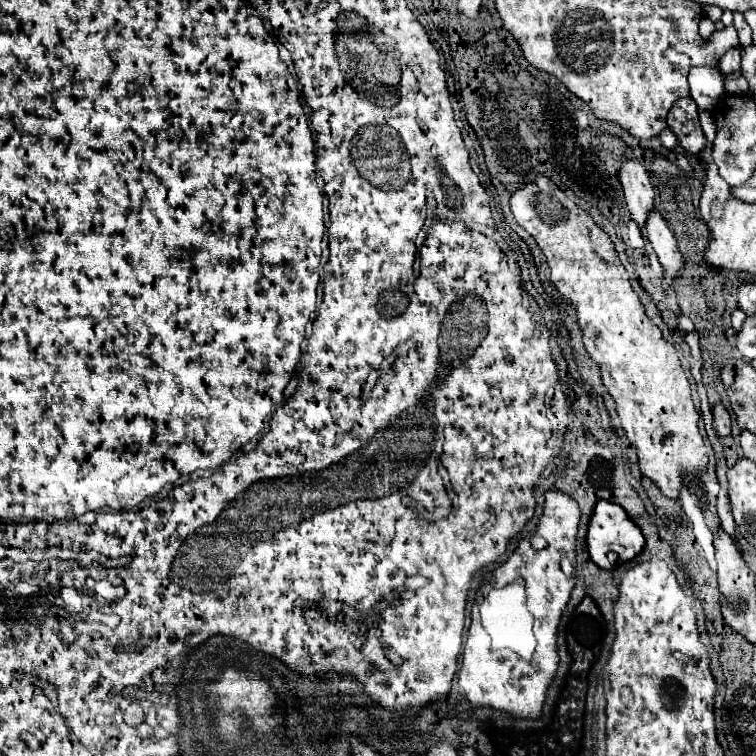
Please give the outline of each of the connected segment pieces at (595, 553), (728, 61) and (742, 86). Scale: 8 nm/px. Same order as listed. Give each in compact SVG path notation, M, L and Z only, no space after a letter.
M597 502L589 520L589 528L587 528L587 550L591 560L605 570L611 570L611 564L607 560L609 552L617 552L619 558L623 562L635 558L645 546L645 538L639 530L639 526L627 516L627 512L619 506L619 504L611 504L611 502Z
M741 46L731 48L731 50L729 50L721 60L719 60L719 66L717 66L717 68L721 70L723 76L727 76L727 74L737 72L739 66L741 66Z
M733 78L725 82L725 92L731 96L741 96L747 94L747 80L745 78Z

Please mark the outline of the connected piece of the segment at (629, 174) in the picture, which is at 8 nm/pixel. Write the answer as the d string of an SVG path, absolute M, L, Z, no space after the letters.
M627 158L623 162L623 168L619 172L619 180L623 184L625 202L631 214L631 220L641 228L647 222L647 216L653 208L655 200L655 184L651 182L647 170L633 158Z

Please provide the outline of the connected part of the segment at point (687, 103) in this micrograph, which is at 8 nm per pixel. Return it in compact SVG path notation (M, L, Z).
M679 98L675 106L671 106L667 126L677 136L679 146L689 154L697 154L705 148L707 140L699 126L699 110L691 98Z

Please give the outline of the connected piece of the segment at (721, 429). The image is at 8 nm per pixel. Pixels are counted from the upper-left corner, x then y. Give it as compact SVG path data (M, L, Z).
M717 404L713 408L713 430L719 438L731 434L731 414L723 408L723 404Z

